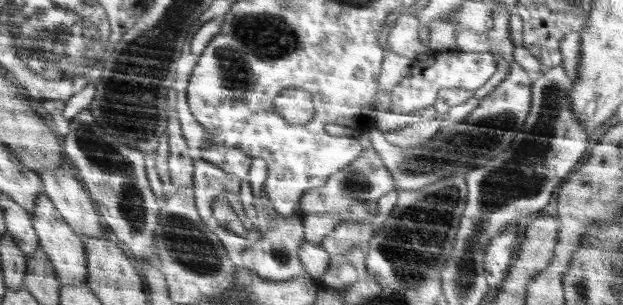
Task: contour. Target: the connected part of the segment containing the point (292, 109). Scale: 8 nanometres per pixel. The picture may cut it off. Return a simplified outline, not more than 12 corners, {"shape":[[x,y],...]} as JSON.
{"shape":[[286,89],[273,102],[290,124],[314,117],[313,97],[304,89]]}

